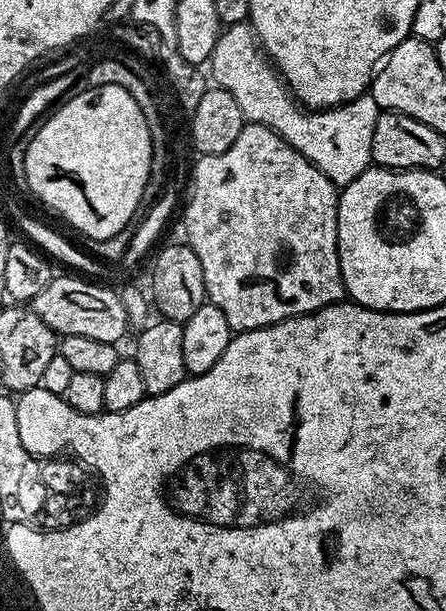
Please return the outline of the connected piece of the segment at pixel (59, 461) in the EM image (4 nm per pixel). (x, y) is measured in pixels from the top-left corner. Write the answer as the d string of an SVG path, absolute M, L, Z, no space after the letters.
M66 450L53 454L41 462L41 479L45 485L46 495L53 494L51 508L40 515L39 520L20 523L29 534L41 534L46 538L48 534L69 534L69 530L77 530L77 526L85 526L85 522L93 522L101 510L105 510L105 502L109 502L109 482L105 482L105 474L89 462L89 458L81 458L77 450Z

